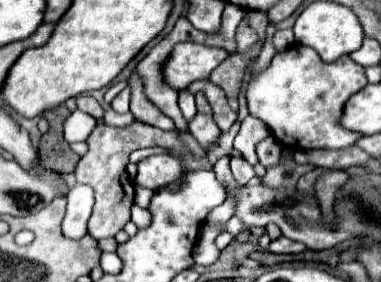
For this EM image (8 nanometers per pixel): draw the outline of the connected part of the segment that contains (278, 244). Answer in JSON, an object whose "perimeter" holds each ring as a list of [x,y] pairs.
{"perimeter":[[[281,236],[281,238],[273,240],[267,250],[273,252],[273,254],[299,254],[299,252],[305,250],[305,246],[299,244],[299,242],[293,242],[293,240],[285,238],[285,236]]]}

